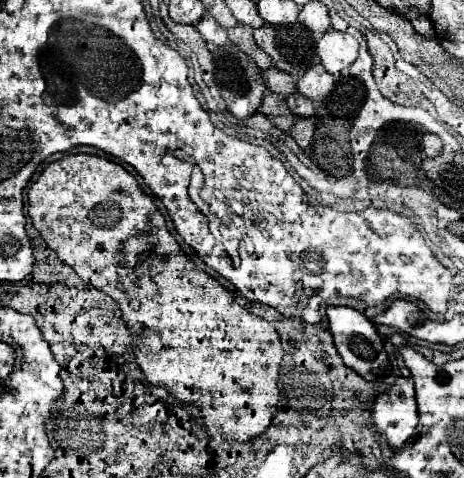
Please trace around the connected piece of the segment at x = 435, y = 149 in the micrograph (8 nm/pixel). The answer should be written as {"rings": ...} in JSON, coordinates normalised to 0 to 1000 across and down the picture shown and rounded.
{"rings":[[[918,278],[909,287],[909,316],[918,320],[918,328],[940,328],[953,316],[953,295],[944,282],[935,278]]]}

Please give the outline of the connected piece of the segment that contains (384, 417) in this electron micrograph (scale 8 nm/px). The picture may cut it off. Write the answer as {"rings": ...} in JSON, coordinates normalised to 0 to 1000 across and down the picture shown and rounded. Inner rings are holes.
{"rings":[[[853,797],[853,805],[815,826],[802,847],[802,877],[845,935],[866,935],[892,906],[901,885],[901,851],[888,797]]]}

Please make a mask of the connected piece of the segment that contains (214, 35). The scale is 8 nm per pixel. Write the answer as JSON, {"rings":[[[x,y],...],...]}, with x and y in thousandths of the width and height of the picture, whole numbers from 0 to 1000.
{"rings":[[[440,31],[435,44],[422,52],[422,61],[427,61],[427,69],[440,77],[444,90],[457,90],[457,94],[466,94],[466,98],[491,90],[487,61],[478,61],[478,56],[466,48],[466,40],[457,40],[453,31]]]}

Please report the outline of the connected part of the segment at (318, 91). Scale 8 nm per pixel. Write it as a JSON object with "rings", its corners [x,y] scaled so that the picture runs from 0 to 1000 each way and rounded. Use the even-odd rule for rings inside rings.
{"rings":[[[694,136],[668,140],[642,169],[642,195],[672,207],[677,215],[694,215],[716,186],[720,186],[720,161],[703,153]]]}

